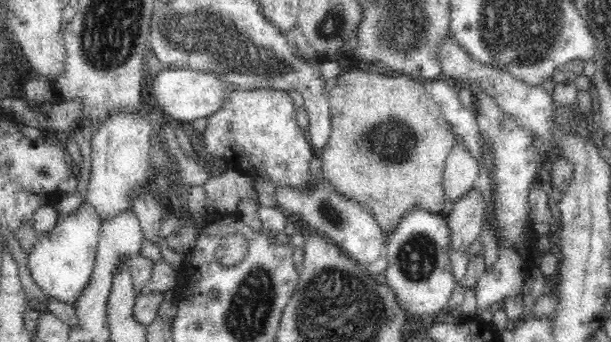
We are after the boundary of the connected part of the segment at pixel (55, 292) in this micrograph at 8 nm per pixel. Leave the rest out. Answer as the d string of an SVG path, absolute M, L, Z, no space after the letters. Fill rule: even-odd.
M84 200L72 214L60 218L50 232L38 235L36 244L27 256L27 267L32 279L47 297L69 304L78 301L90 283L101 228L102 222L95 208Z

